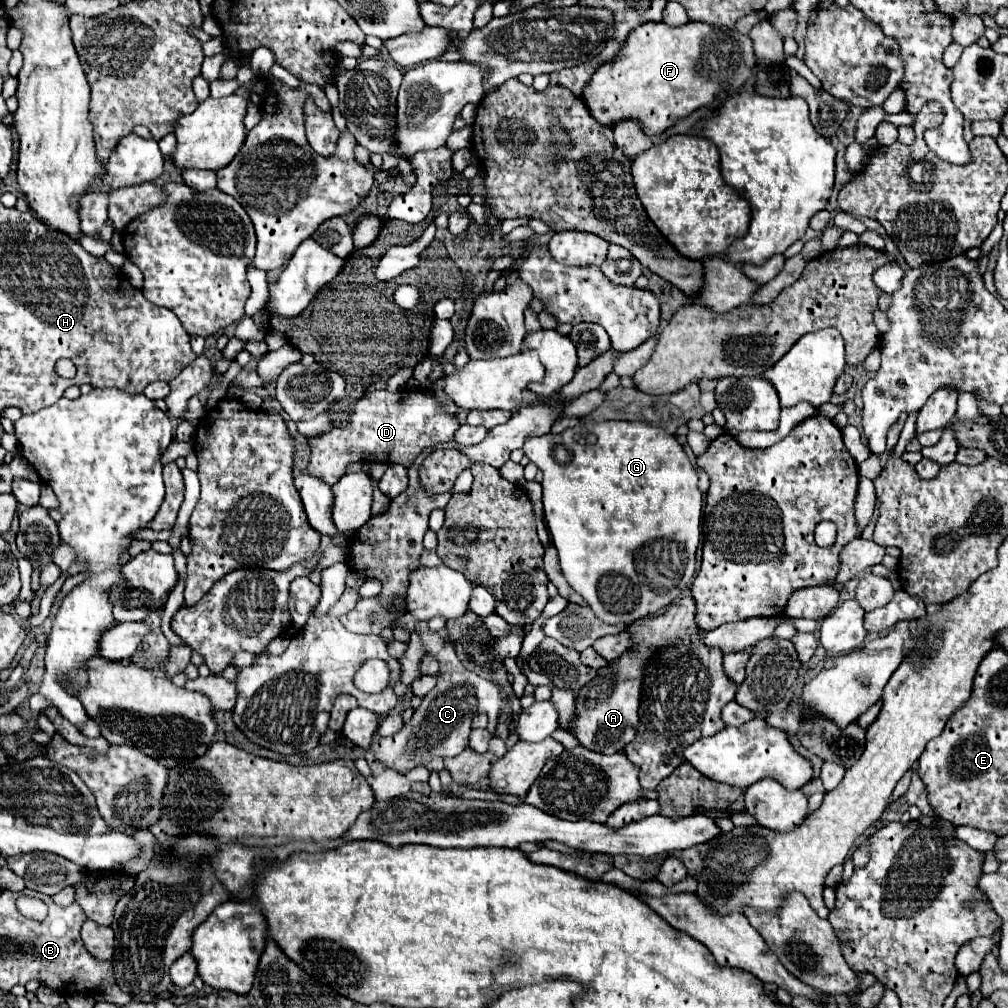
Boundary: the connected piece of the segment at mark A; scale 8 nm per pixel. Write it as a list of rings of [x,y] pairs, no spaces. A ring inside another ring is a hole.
[[[681,598],[675,600],[663,614],[637,620],[625,628],[631,636],[631,650],[619,656],[615,662],[609,662],[605,668],[597,670],[597,676],[585,684],[577,696],[577,714],[579,728],[575,728],[575,738],[589,750],[615,754],[623,752],[623,748],[637,736],[639,726],[639,704],[641,704],[641,688],[649,662],[657,654],[657,650],[665,646],[673,646],[677,642],[695,642],[701,638],[703,630],[695,620],[695,600]]]

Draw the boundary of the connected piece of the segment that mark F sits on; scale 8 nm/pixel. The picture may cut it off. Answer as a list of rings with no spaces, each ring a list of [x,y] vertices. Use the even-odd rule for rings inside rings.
[[[647,22],[637,26],[627,38],[627,46],[623,54],[615,58],[615,62],[603,64],[587,84],[585,104],[591,108],[591,114],[603,122],[603,126],[613,126],[623,118],[637,118],[649,136],[657,136],[671,128],[681,118],[687,118],[697,108],[713,104],[713,100],[721,92],[739,90],[753,74],[755,68],[755,52],[749,36],[739,34],[737,30],[727,30],[719,26],[711,26],[705,22],[687,22],[681,28],[671,28],[665,22]]]

